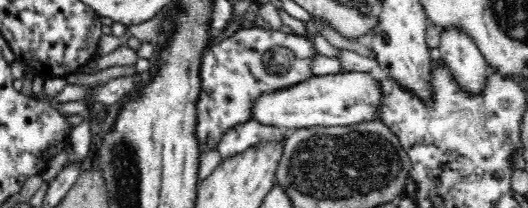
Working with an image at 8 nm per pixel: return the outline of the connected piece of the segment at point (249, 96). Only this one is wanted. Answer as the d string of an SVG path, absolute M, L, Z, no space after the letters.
M253 25L251 28L241 27L228 38L215 40L205 52L201 63L201 93L197 103L196 135L202 152L205 147L215 147L223 131L231 129L239 123L252 119L253 99L266 92L298 85L312 77L310 62L317 54L313 43L306 36L285 34L281 30L263 30Z

